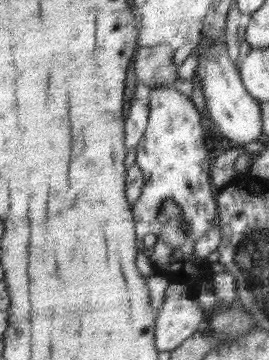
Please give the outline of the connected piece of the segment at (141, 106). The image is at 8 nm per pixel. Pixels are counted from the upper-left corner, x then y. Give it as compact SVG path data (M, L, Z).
M137 83L137 100L132 103L131 110L125 119L125 148L129 151L137 147L148 123L149 109L147 109L147 99L149 99L149 87Z

